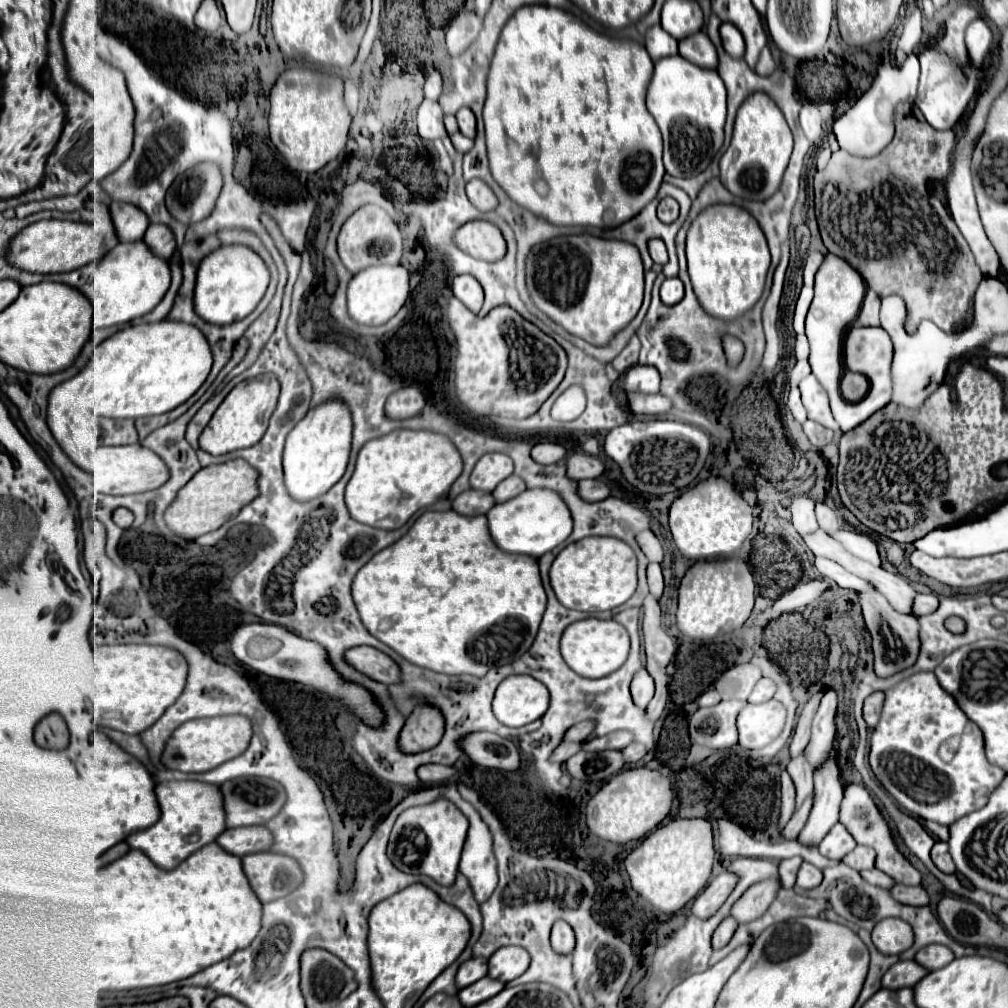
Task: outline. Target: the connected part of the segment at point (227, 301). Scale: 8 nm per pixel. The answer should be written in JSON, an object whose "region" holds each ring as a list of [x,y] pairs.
{"region":[[[223,245],[207,255],[197,271],[195,283],[195,313],[213,325],[229,325],[247,317],[269,285],[269,271],[263,259],[245,245]]]}

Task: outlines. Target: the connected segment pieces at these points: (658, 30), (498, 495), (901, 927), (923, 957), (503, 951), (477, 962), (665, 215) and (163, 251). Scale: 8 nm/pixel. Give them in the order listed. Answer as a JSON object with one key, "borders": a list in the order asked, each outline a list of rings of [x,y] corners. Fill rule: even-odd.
{"borders":[[[[655,25],[647,31],[645,47],[647,47],[653,61],[659,61],[663,57],[677,53],[677,41],[667,31],[663,31],[661,25]]],[[[509,475],[503,483],[499,483],[497,487],[495,487],[495,491],[493,491],[493,497],[495,497],[495,503],[503,503],[503,501],[509,501],[509,499],[513,499],[513,497],[517,497],[519,493],[523,493],[527,487],[525,487],[525,483],[519,479],[519,477],[515,477],[515,475]]],[[[883,919],[873,929],[873,945],[883,955],[899,955],[913,943],[913,931],[901,919]]],[[[927,945],[927,947],[919,949],[915,955],[915,961],[921,963],[927,971],[941,969],[941,967],[949,965],[953,959],[955,959],[953,951],[949,951],[949,947],[945,947],[945,945]]],[[[501,947],[489,959],[489,977],[509,983],[527,971],[529,961],[529,953],[523,947]]],[[[479,957],[479,959],[469,959],[465,961],[459,971],[457,971],[457,977],[455,977],[455,983],[457,983],[457,989],[463,989],[463,987],[469,987],[471,983],[483,979],[487,975],[487,959]]],[[[665,197],[657,207],[657,217],[663,223],[673,223],[679,217],[679,203],[673,197]]],[[[149,225],[143,237],[143,243],[161,259],[169,259],[175,251],[173,233],[169,227],[163,227],[163,225]]]]}

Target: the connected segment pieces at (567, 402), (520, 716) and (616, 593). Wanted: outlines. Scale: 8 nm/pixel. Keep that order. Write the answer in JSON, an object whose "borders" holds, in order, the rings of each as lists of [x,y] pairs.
{"borders":[[[[569,387],[553,403],[551,417],[555,421],[575,421],[585,411],[585,395],[581,387]]],[[[513,675],[499,683],[493,699],[493,713],[507,727],[523,727],[549,707],[549,691],[537,679]]],[[[587,537],[567,545],[553,561],[551,587],[561,605],[577,611],[609,611],[623,605],[637,589],[637,559],[631,547],[611,537]]]]}

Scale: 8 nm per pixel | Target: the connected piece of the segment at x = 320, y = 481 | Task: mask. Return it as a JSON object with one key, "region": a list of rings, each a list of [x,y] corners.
{"region":[[[323,403],[323,407],[311,409],[297,427],[287,435],[283,451],[283,471],[287,493],[307,503],[325,495],[345,473],[351,451],[351,413],[343,403]]]}

